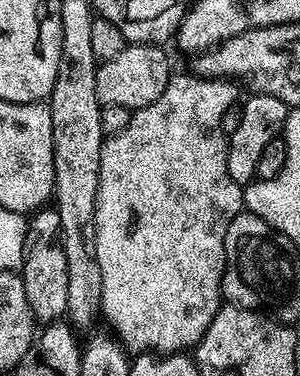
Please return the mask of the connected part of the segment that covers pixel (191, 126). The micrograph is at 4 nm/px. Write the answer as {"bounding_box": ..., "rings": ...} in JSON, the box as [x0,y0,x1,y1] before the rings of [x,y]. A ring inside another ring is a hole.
{"bounding_box":[95,73,244,353],"rings":[[[194,73],[172,74],[169,85],[165,85],[165,93],[161,93],[161,97],[153,101],[153,105],[145,105],[140,111],[134,112],[129,125],[125,125],[121,133],[104,138],[95,201],[96,261],[101,271],[101,315],[103,319],[107,318],[114,338],[118,339],[128,352],[183,353],[188,349],[194,349],[205,337],[213,317],[219,311],[225,269],[225,245],[223,244],[225,233],[233,217],[237,217],[240,211],[244,210],[243,187],[237,181],[233,181],[233,177],[229,177],[228,136],[224,135],[221,129],[221,117],[225,117],[225,109],[236,106],[235,87],[234,82],[225,79],[209,79]]]}

